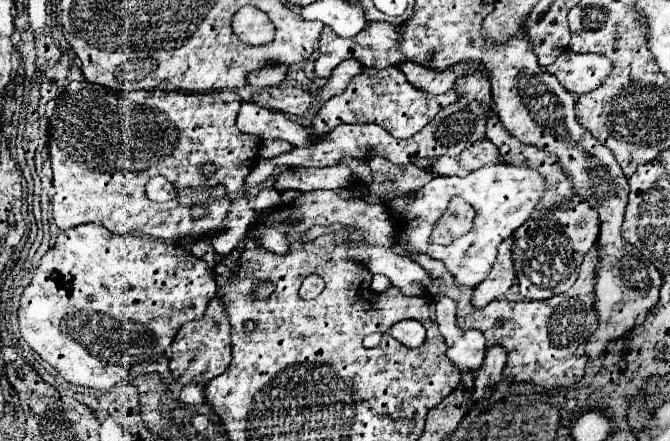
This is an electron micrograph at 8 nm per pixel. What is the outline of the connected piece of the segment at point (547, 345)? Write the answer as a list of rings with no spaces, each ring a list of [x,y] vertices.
[[[596,245],[586,253],[586,257],[584,257],[584,261],[582,261],[582,267],[580,267],[580,275],[578,275],[578,279],[576,279],[576,283],[566,291],[566,293],[562,293],[562,295],[558,295],[558,297],[566,297],[566,299],[576,299],[578,303],[582,303],[582,305],[558,305],[558,297],[550,297],[550,299],[546,299],[546,301],[492,301],[492,303],[488,303],[486,307],[474,307],[472,303],[470,303],[470,299],[472,299],[472,295],[474,295],[474,289],[470,289],[468,285],[458,285],[456,281],[454,281],[454,275],[452,273],[448,273],[448,269],[444,267],[444,263],[442,261],[434,261],[434,259],[430,259],[430,257],[426,257],[426,255],[420,255],[418,259],[414,259],[414,261],[418,261],[418,263],[422,263],[422,267],[426,267],[426,271],[430,271],[430,275],[434,275],[434,277],[438,277],[438,279],[442,279],[442,283],[444,283],[444,291],[450,295],[450,297],[454,297],[456,301],[458,301],[458,327],[462,327],[462,329],[470,329],[470,327],[474,327],[474,329],[480,329],[482,333],[484,333],[484,337],[486,337],[486,345],[490,347],[490,345],[494,345],[494,343],[498,343],[498,345],[502,345],[504,349],[506,349],[506,353],[508,353],[508,361],[506,361],[506,369],[504,369],[504,375],[510,375],[514,381],[530,381],[530,383],[536,383],[536,385],[542,385],[544,389],[552,389],[552,387],[558,387],[558,385],[564,385],[564,387],[572,387],[582,375],[584,375],[584,365],[586,365],[586,353],[584,353],[584,345],[586,345],[586,341],[588,341],[588,335],[592,335],[594,331],[596,331],[596,315],[594,315],[594,269],[596,269],[596,263],[598,263],[598,249],[596,249]]]

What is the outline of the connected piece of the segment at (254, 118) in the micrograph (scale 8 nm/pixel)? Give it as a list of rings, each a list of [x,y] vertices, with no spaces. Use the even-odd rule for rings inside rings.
[[[242,103],[238,113],[238,129],[260,139],[284,139],[294,147],[310,147],[322,137],[312,135],[306,127],[290,121],[284,113],[274,113],[256,103]]]

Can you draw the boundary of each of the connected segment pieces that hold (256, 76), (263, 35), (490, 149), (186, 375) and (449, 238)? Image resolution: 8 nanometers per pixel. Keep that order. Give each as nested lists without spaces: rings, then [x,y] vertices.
[[[276,65],[276,67],[264,67],[252,75],[248,75],[248,83],[252,87],[270,87],[270,85],[276,85],[280,81],[284,81],[288,73],[288,67],[286,65]]]
[[[242,7],[232,19],[232,29],[246,45],[265,45],[274,39],[274,25],[256,7]]]
[[[482,139],[472,147],[468,147],[466,151],[462,151],[458,157],[440,157],[434,163],[432,171],[436,175],[468,175],[474,169],[480,169],[490,163],[498,163],[498,161],[502,161],[498,147],[494,147],[492,141]]]
[[[210,299],[208,309],[202,319],[188,321],[178,331],[174,343],[172,343],[172,357],[170,357],[170,371],[172,377],[186,385],[186,383],[208,383],[208,379],[214,379],[216,375],[224,373],[230,365],[230,323],[226,317],[226,311],[220,303],[220,299]]]
[[[453,197],[444,217],[436,223],[432,231],[432,239],[438,245],[450,245],[454,239],[462,237],[470,231],[474,219],[474,209],[461,197]]]

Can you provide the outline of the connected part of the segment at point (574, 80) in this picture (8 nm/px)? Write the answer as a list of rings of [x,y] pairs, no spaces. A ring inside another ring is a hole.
[[[564,51],[552,65],[546,67],[558,81],[564,89],[568,89],[570,93],[588,93],[592,89],[596,89],[604,79],[606,75],[610,73],[612,69],[612,63],[610,59],[602,57],[602,55],[594,55],[594,53],[584,53],[584,55],[578,55],[578,53],[572,53],[572,51]]]

